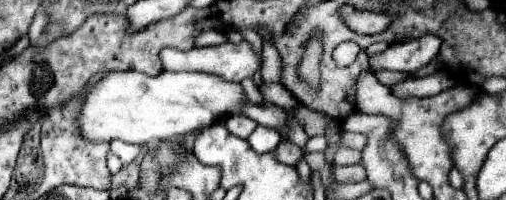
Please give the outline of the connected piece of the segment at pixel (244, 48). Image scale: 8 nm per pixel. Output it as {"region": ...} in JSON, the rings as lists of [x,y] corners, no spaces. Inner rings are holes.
{"region":[[[245,39],[241,43],[225,41],[223,45],[213,45],[213,47],[193,47],[189,51],[163,49],[161,61],[165,65],[165,71],[205,71],[205,73],[221,75],[227,81],[243,81],[247,77],[253,77],[261,69],[261,57],[253,51],[251,43]]]}

